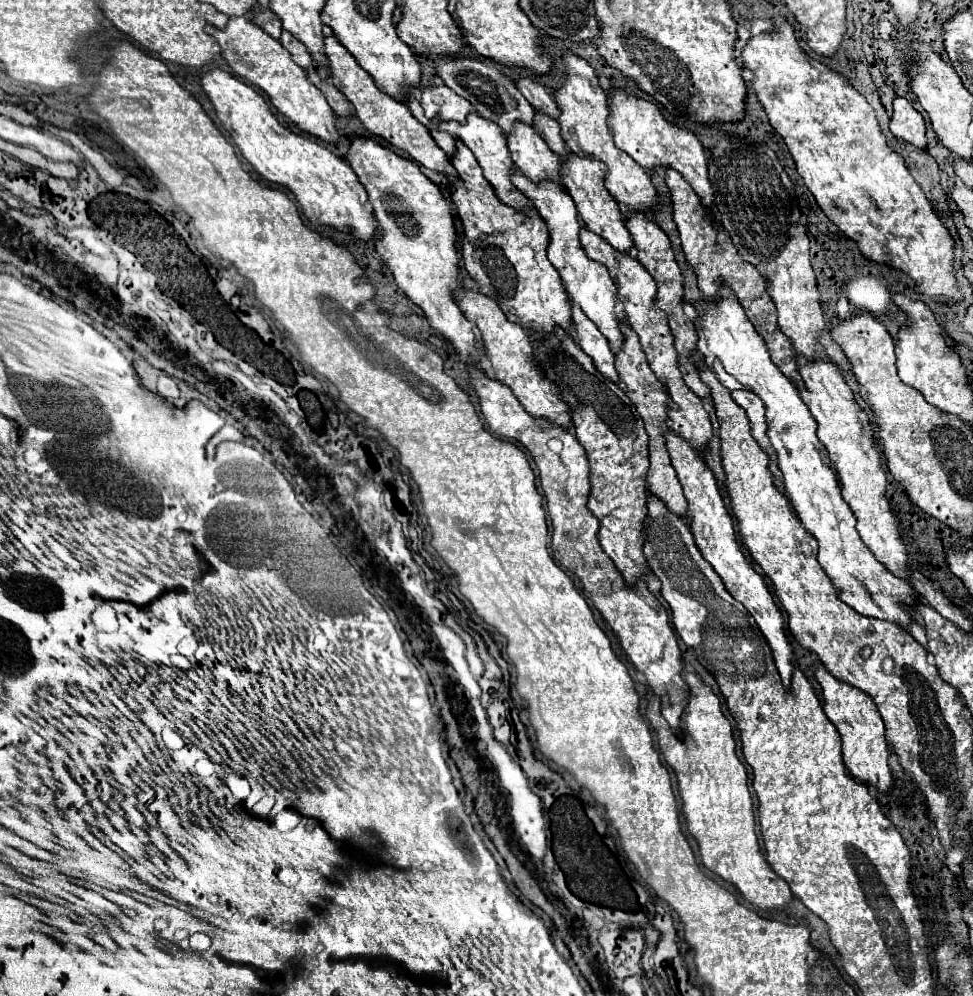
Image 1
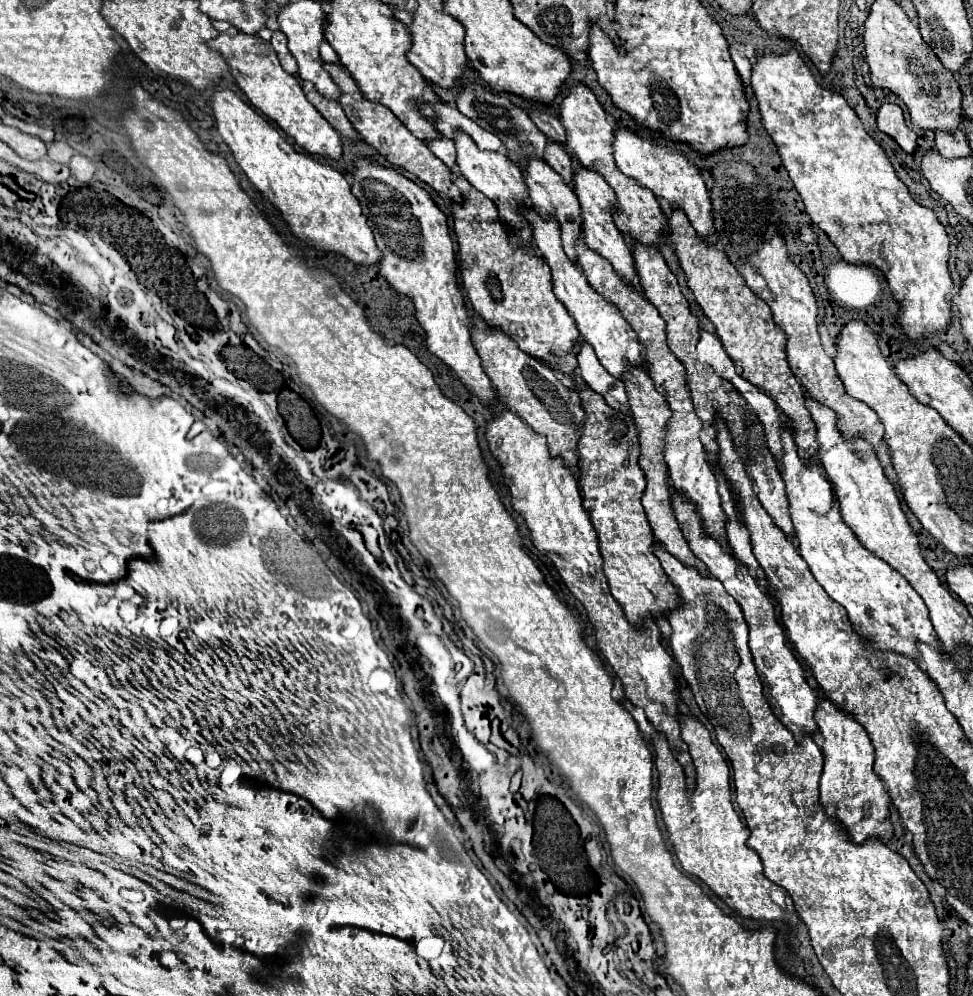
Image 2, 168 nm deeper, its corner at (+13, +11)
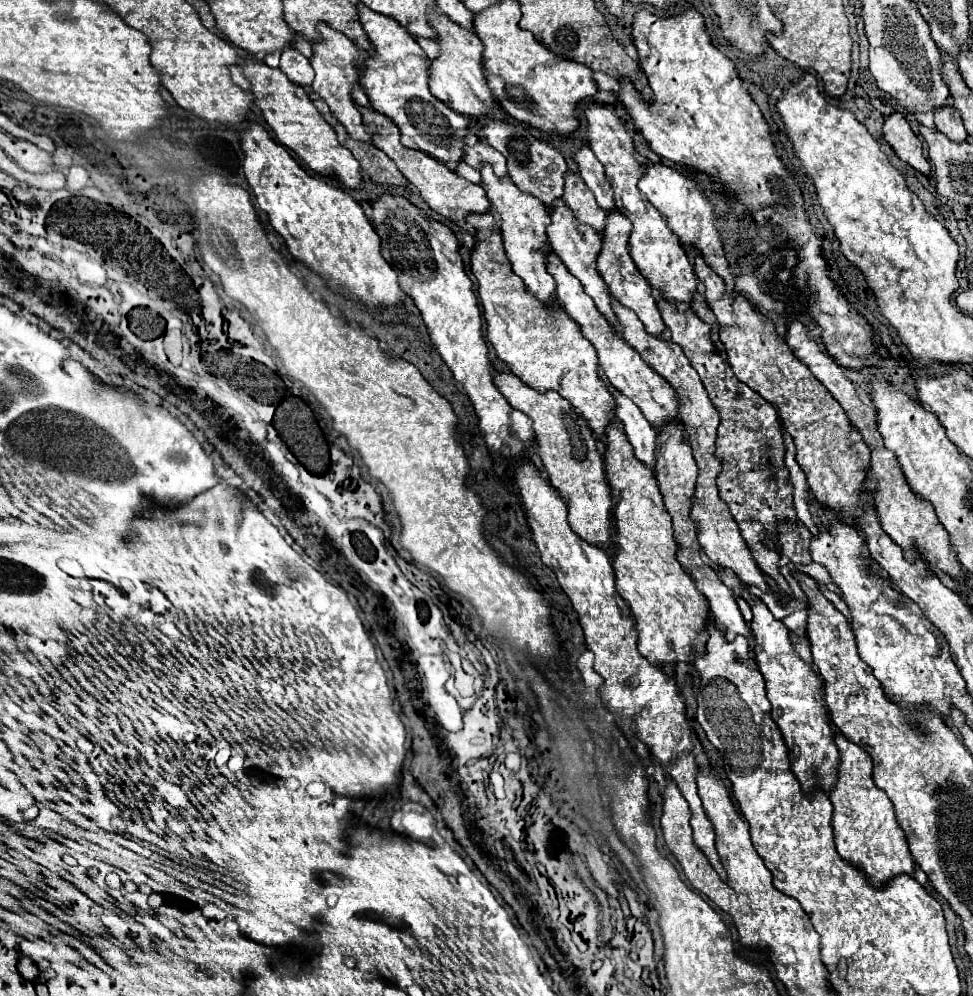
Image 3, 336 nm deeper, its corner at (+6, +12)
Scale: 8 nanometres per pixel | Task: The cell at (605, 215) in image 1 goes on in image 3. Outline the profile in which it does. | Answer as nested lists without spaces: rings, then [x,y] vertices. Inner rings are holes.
[[[611,212],[607,216],[607,228],[603,230],[603,250],[599,254],[599,272],[605,280],[605,284],[609,286],[611,296],[615,296],[619,300],[619,304],[623,304],[625,308],[633,310],[639,320],[645,324],[645,330],[653,336],[661,336],[665,332],[665,324],[663,318],[659,314],[657,302],[653,298],[653,288],[649,286],[649,282],[641,276],[641,272],[637,270],[635,262],[629,256],[629,234],[631,234],[631,222],[621,214],[621,212]]]

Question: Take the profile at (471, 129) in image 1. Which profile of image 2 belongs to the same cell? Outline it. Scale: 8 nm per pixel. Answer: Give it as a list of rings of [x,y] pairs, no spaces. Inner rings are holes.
[[[462,129],[454,131],[454,145],[458,151],[460,173],[470,181],[470,185],[476,191],[484,193],[488,199],[494,201],[494,205],[498,207],[500,219],[504,223],[512,225],[512,229],[520,229],[522,215],[518,213],[518,205],[524,203],[524,199],[528,197],[528,189],[524,189],[524,177],[520,177],[520,169],[516,169],[516,165],[508,159],[508,155],[502,155],[496,151],[480,151],[476,143],[472,141],[472,137],[468,137]]]

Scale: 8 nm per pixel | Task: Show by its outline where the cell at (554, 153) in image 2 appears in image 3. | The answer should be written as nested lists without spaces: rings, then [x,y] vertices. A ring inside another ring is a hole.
[[[567,172],[567,176],[565,176],[565,192],[563,192],[561,198],[563,198],[565,206],[573,212],[573,216],[581,224],[591,226],[597,234],[603,234],[607,214],[599,208],[599,204],[595,202],[593,192],[585,186],[585,182],[581,180],[579,174]]]

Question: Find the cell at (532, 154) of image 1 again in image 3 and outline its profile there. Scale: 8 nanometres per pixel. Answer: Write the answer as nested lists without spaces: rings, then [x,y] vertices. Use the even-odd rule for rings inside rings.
[[[555,200],[555,204],[551,206],[551,226],[547,228],[547,236],[549,236],[549,244],[551,250],[561,258],[561,262],[565,264],[565,268],[583,284],[583,290],[593,298],[595,308],[599,308],[599,312],[607,318],[607,322],[611,324],[613,332],[619,332],[619,320],[611,308],[611,296],[607,292],[607,284],[603,282],[599,270],[597,270],[597,256],[601,252],[601,236],[597,232],[591,232],[591,228],[579,224],[579,220],[575,220],[575,216],[571,216],[571,212],[567,210],[567,206],[559,200]]]

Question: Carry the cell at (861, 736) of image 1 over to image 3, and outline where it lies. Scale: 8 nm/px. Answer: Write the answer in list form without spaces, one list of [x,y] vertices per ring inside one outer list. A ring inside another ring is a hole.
[[[837,734],[835,744],[839,748],[839,772],[837,772],[837,784],[829,794],[829,800],[833,804],[833,830],[835,830],[835,844],[839,856],[849,862],[855,868],[861,868],[861,872],[867,876],[867,882],[875,888],[885,886],[889,880],[893,880],[899,874],[913,874],[915,862],[909,852],[905,832],[897,824],[893,814],[893,804],[887,798],[885,792],[881,792],[873,784],[873,762],[857,748],[853,742],[847,742],[845,736]]]

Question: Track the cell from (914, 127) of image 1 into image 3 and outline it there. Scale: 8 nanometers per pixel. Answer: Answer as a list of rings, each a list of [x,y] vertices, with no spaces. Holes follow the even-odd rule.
[[[891,114],[885,120],[883,136],[903,162],[907,162],[915,170],[919,170],[923,176],[929,176],[931,166],[921,154],[921,140],[917,140],[909,122],[901,114]]]

